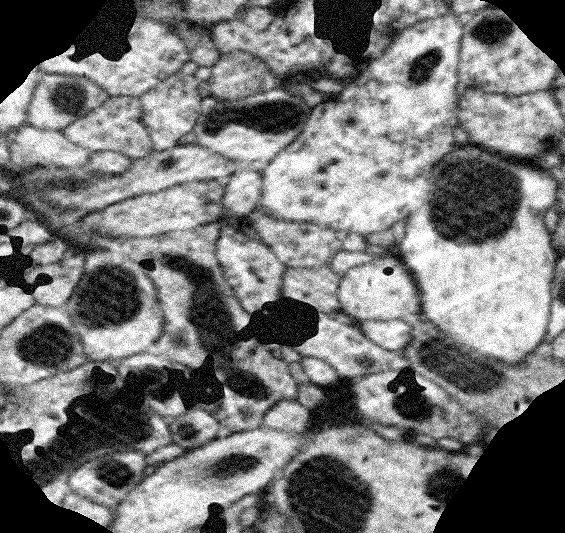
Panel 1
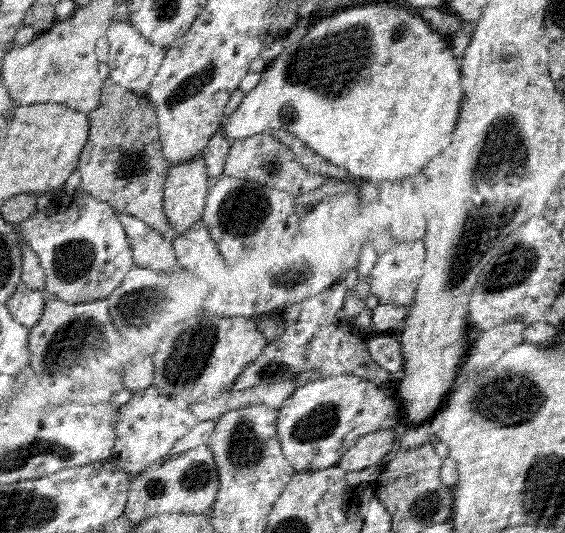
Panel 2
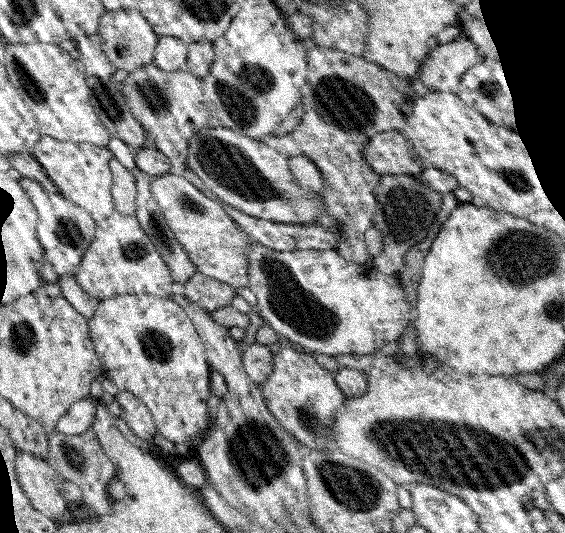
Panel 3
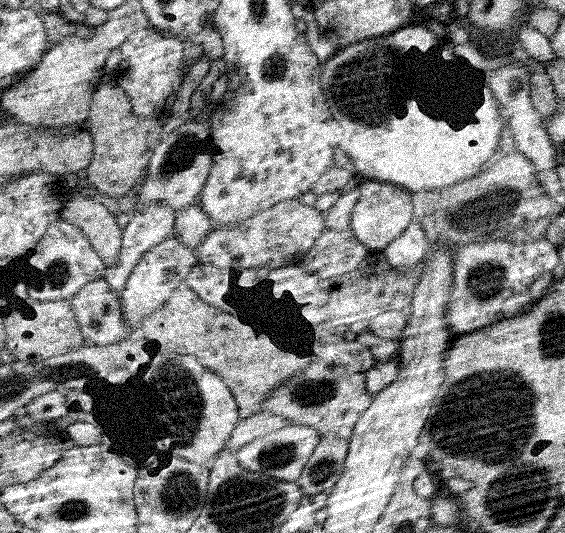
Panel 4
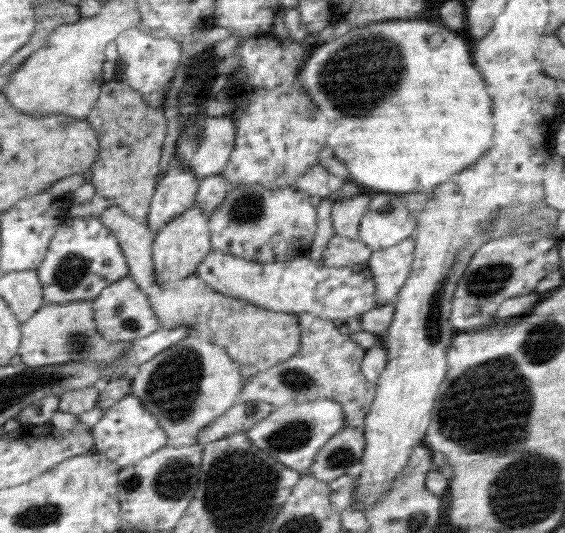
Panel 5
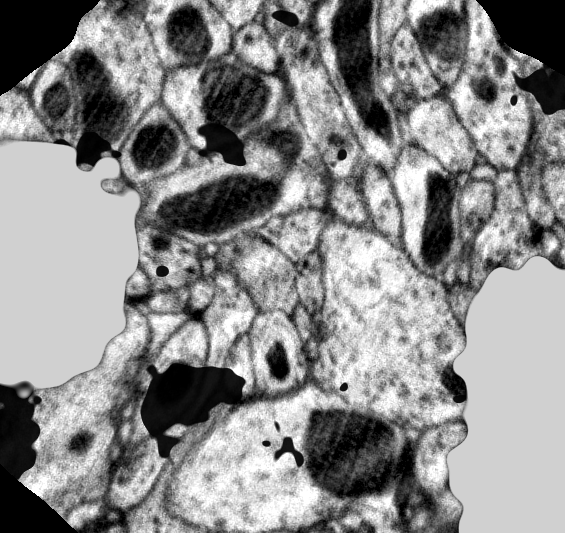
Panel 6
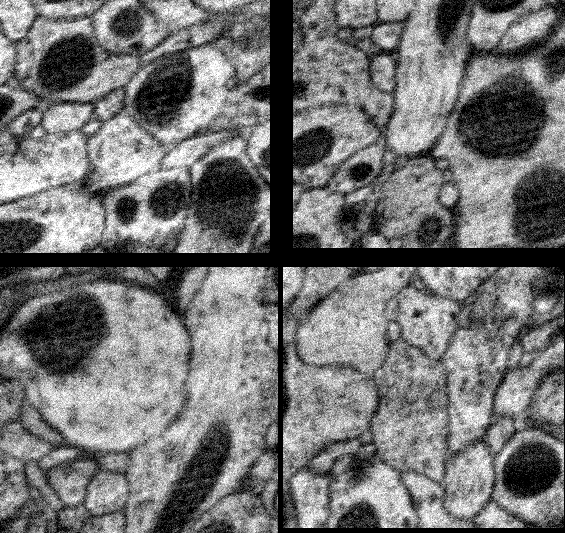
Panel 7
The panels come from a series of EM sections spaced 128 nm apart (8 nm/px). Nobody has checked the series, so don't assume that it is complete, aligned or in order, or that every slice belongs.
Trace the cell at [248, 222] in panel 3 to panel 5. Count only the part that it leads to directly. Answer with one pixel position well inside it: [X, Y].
[264, 225]

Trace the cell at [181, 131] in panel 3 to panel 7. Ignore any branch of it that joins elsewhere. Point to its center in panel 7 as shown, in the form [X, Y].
[61, 60]

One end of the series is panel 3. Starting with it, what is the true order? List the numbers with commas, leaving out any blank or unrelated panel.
3, 2, 7, 5, 4, 1, 6

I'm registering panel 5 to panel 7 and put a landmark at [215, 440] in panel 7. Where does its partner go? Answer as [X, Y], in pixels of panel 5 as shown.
[503, 173]

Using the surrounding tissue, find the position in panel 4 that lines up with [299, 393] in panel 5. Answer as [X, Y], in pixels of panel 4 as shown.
[296, 404]

